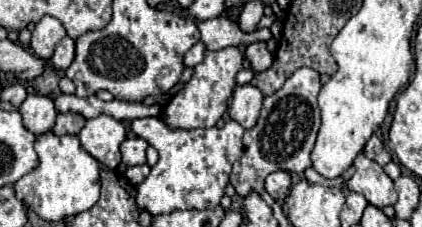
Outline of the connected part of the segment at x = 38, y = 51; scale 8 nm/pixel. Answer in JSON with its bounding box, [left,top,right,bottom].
[29,17,65,59]

